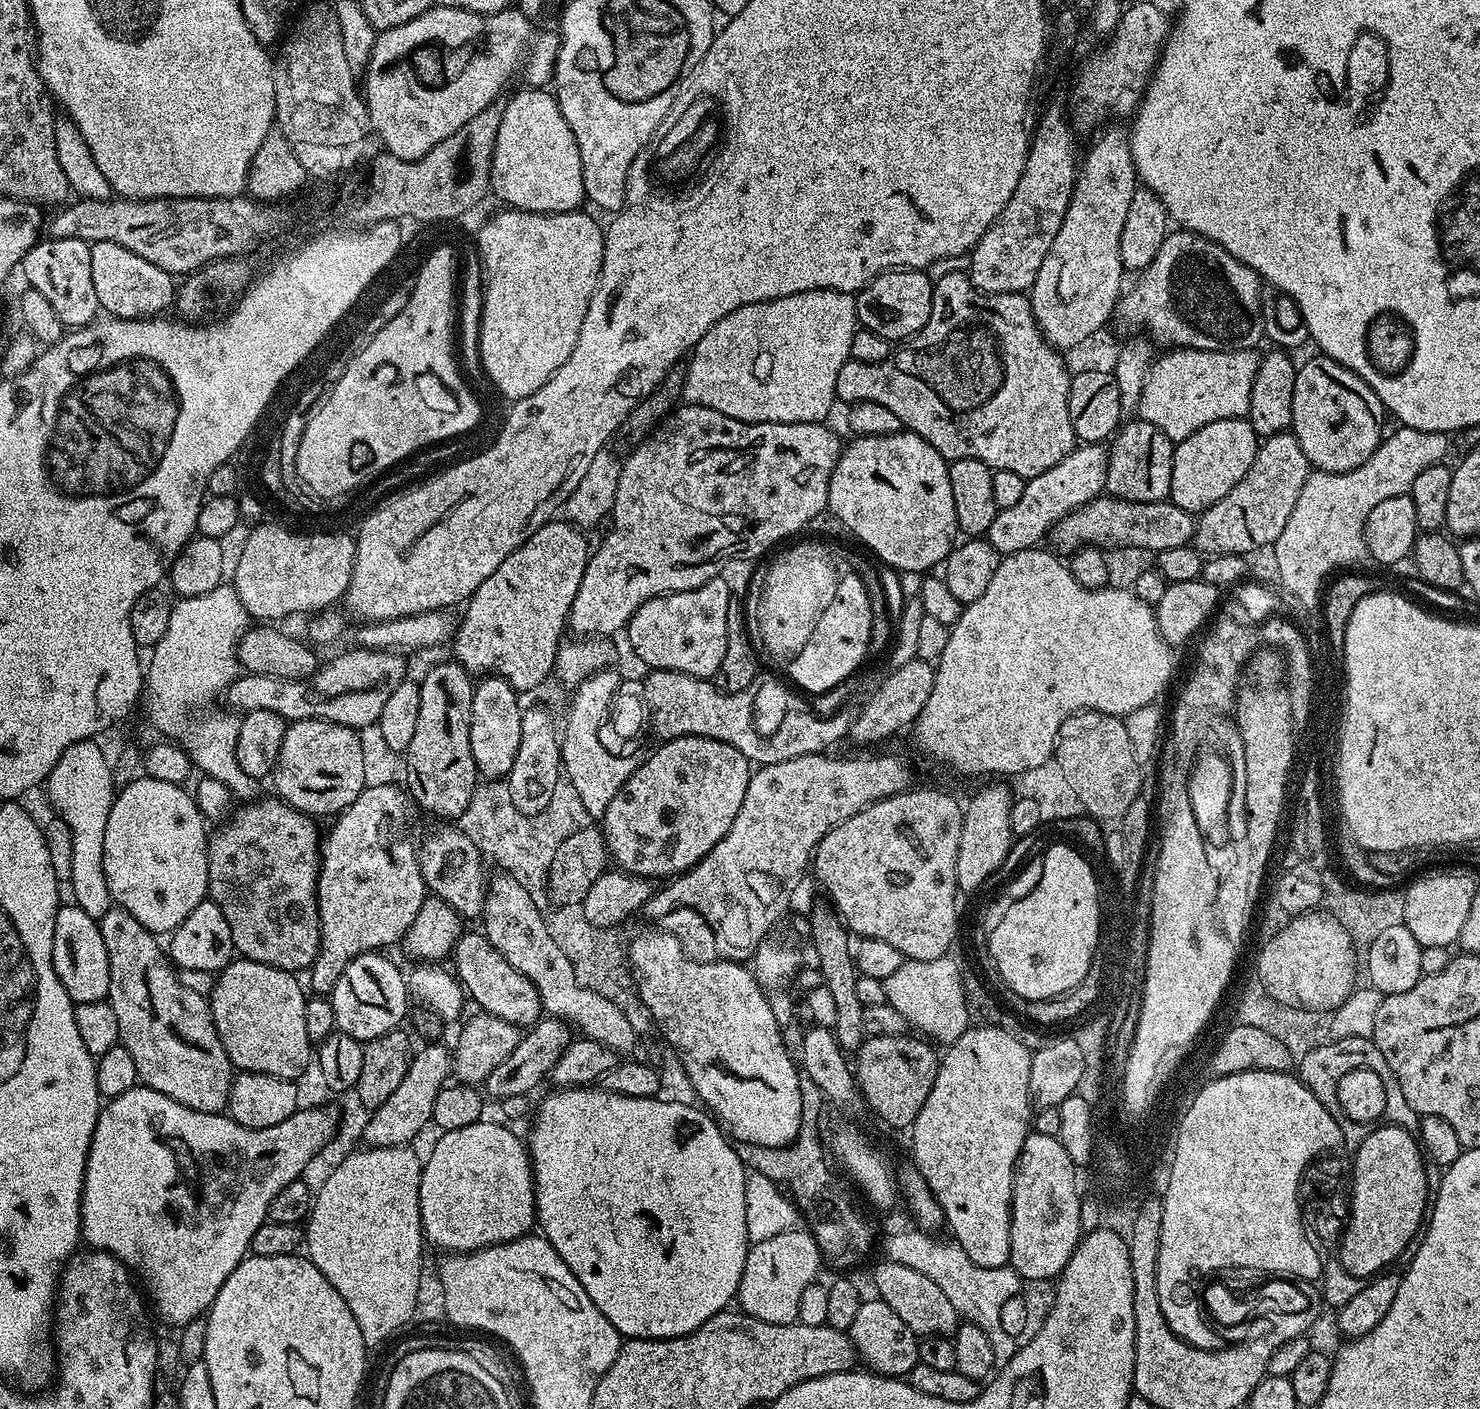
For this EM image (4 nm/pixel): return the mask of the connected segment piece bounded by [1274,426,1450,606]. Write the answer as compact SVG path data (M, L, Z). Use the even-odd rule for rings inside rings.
M1403 426L1397 429L1389 436L1387 433L1374 454L1370 454L1370 458L1354 470L1309 471L1302 494L1298 494L1298 502L1294 502L1294 511L1274 545L1276 572L1284 583L1283 591L1291 599L1309 606L1319 605L1322 589L1329 577L1337 570L1347 569L1347 564L1356 564L1368 556L1364 527L1366 518L1370 518L1370 510L1374 510L1374 506L1381 504L1385 498L1409 495L1422 470L1445 463L1448 444L1450 448L1450 440L1445 433Z

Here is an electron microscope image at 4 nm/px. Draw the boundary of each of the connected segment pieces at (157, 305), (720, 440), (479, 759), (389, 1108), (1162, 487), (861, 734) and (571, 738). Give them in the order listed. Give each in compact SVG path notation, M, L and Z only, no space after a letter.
M98 242L90 250L90 274L94 277L94 291L98 293L101 309L109 317L118 320L147 320L159 317L167 308L171 309L178 291L177 281L154 262L146 262L134 254L134 250L126 250L126 246L118 246L118 242Z
M685 403L683 406L677 407L663 423L659 423L639 445L627 453L628 457L626 455L623 457L618 474L618 494L614 494L614 506L610 513L612 529L609 530L608 537L601 542L600 549L597 552L595 549L589 555L588 565L582 574L582 586L578 586L578 594L568 612L567 627L573 628L576 631L573 633L580 638L615 637L615 632L623 633L627 629L634 610L638 610L638 606L642 606L644 600L655 596L665 596L667 592L694 590L721 575L725 571L723 568L731 560L736 560L739 556L760 556L767 548L773 547L772 549L775 549L781 542L792 538L787 538L787 536L802 531L820 511L823 513L827 509L830 478L842 451L842 440L839 440L835 430L827 428L828 426L824 422L818 424L810 422L751 424L750 422L742 422L738 418L730 418L726 414L718 414L718 410L710 410L706 406Z
M488 674L484 680L472 689L472 705L470 706L470 754L474 754L476 771L485 781L500 782L507 777L514 766L514 757L518 755L518 742L522 742L522 703L516 689L502 677Z
M428 1042L424 1049L417 1051L410 1062L410 1070L406 1070L406 1078L398 1085L398 1090L386 1098L382 1106L378 1106L371 1113L372 1116L364 1124L365 1145L373 1148L399 1148L411 1145L412 1139L432 1124L434 1098L438 1098L440 1089L449 1083L450 1073L453 1071L453 1053L443 1048L438 1042Z
M1139 418L1132 419L1115 433L1108 448L1108 469L1104 483L1107 495L1130 502L1168 500L1170 474L1174 470L1174 441L1166 438L1158 426Z
M917 658L905 664L897 664L891 670L893 672L873 690L864 709L855 713L850 740L856 744L878 744L903 728L911 729L918 714L922 714L922 706L926 706L930 698L930 690L934 690L936 669L929 661Z
M612 670L595 672L590 678L575 685L572 705L568 708L568 717L562 720L562 739L560 741L560 759L563 775L578 790L578 798L582 798L582 806L586 806L589 817L603 817L606 806L614 799L614 794L622 790L622 786L634 774L636 762L633 759L617 760L599 741L597 717L601 697L610 693Z

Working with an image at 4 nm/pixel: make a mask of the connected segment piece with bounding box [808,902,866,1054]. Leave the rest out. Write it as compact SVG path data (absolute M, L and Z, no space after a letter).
M829 903L816 905L812 912L809 911L810 934L809 941L812 942L816 954L816 967L822 972L824 985L833 995L834 1006L837 1007L835 1015L835 1026L832 1029L845 1053L855 1054L860 1051L860 1045L866 1037L862 1026L862 1002L858 999L855 991L857 986L858 969L855 965L855 957L852 949L851 935L847 925L839 917L839 913Z

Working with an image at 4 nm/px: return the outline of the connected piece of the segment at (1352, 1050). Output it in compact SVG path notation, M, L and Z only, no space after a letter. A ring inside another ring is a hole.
M1346 1037L1341 1040L1329 1039L1327 1044L1314 1046L1310 1054L1299 1057L1298 1075L1302 1083L1334 1114L1341 1111L1338 1098L1338 1086L1342 1078L1351 1071L1359 1068L1369 1068L1378 1077L1382 1078L1382 1083L1386 1088L1388 1095L1388 1109L1383 1115L1383 1121L1387 1124L1398 1125L1400 1128L1414 1130L1419 1127L1419 1116L1409 1104L1405 1104L1402 1098L1402 1086L1398 1086L1398 1078L1394 1078L1394 1070L1390 1070L1390 1065L1386 1058L1382 1058L1382 1050L1378 1050L1376 1043L1371 1038L1366 1037ZM1300 1068L1300 1069L1299 1069Z

